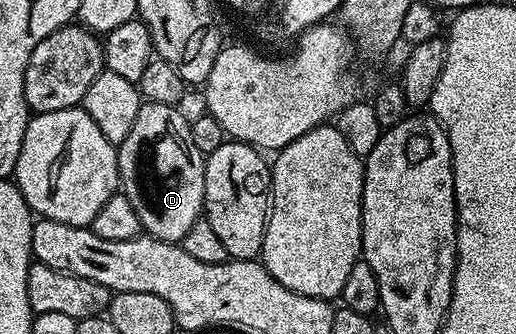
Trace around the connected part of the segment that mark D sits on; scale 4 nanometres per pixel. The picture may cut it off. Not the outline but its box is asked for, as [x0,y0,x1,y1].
[117,101,205,244]

